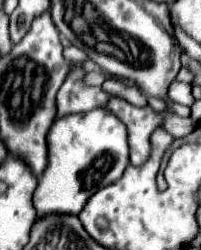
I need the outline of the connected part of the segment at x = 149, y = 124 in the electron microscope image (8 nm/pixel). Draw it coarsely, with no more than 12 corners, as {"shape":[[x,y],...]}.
{"shape":[[113,99],[105,109],[127,123],[131,165],[151,155],[151,135],[173,115]]}

